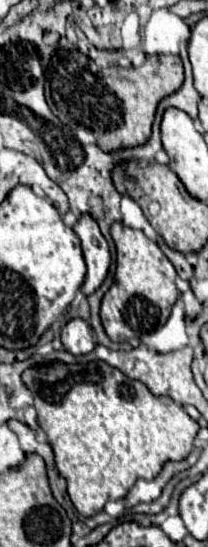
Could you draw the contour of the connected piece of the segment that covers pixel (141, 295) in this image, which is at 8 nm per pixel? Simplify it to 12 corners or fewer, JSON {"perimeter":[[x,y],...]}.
{"perimeter":[[111,225],[113,285],[101,301],[111,341],[167,323],[177,273],[143,231]]}

